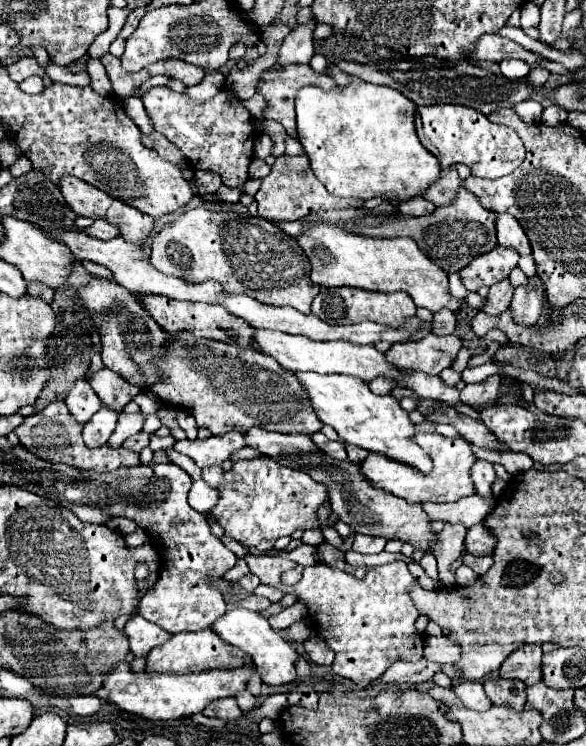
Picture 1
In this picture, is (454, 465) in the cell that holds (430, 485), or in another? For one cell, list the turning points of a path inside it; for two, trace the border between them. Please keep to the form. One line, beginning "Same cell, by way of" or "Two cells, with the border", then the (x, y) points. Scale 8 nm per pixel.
Same cell, by way of (446, 480)

